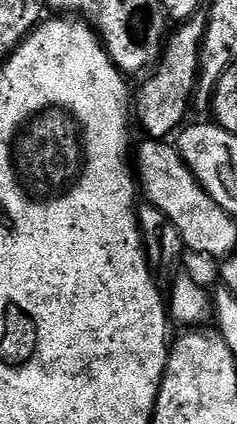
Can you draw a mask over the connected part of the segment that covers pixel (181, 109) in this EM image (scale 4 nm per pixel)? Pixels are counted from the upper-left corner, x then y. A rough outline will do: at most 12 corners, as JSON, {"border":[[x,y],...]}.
{"border":[[205,19],[177,25],[135,91],[149,139],[185,125],[200,72]]}

